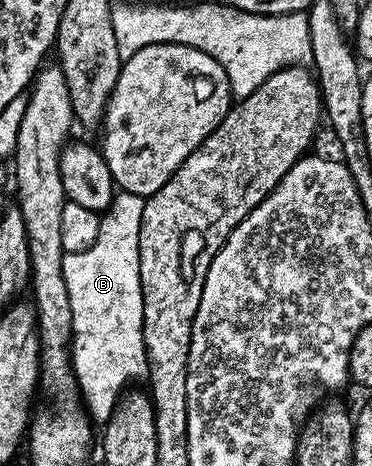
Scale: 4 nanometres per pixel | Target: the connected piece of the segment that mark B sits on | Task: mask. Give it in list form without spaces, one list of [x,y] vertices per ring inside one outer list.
[[[112,207],[99,218],[97,243],[89,251],[63,254],[63,274],[73,311],[71,328],[71,370],[75,372],[77,388],[90,416],[105,423],[119,404],[121,394],[130,381],[143,381],[147,376],[147,356],[143,342],[143,296],[141,295],[141,267],[139,266],[139,236],[142,208]]]

